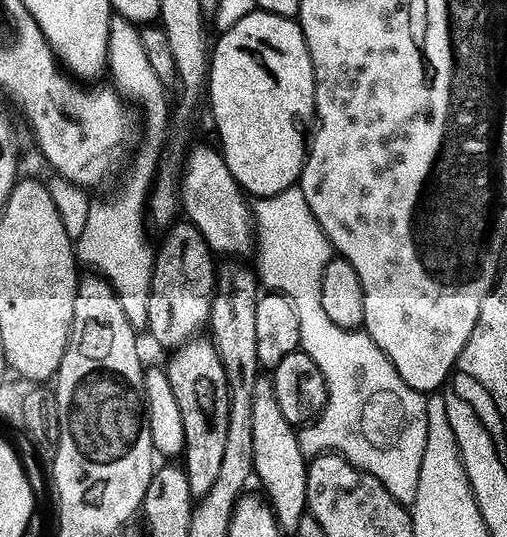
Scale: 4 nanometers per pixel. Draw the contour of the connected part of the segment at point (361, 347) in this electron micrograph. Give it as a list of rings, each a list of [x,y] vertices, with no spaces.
[[[292,187],[281,191],[277,195],[269,195],[268,197],[258,198],[253,205],[253,245],[259,249],[259,265],[257,264],[257,277],[260,282],[268,290],[284,293],[284,295],[293,303],[293,311],[297,311],[297,323],[301,327],[301,339],[299,340],[299,348],[309,355],[309,359],[313,359],[313,363],[317,363],[317,367],[321,371],[321,375],[327,384],[327,402],[323,405],[318,417],[314,418],[313,423],[308,423],[298,430],[299,446],[303,452],[303,456],[310,459],[318,457],[320,453],[338,453],[344,457],[349,463],[353,463],[359,469],[365,470],[369,475],[373,475],[385,487],[385,491],[389,491],[389,495],[393,495],[393,499],[397,499],[403,506],[410,507],[417,499],[417,479],[421,479],[421,455],[425,455],[425,435],[427,434],[427,397],[422,393],[418,393],[416,389],[411,389],[409,383],[405,383],[405,379],[401,379],[401,375],[397,375],[397,367],[393,367],[391,360],[385,355],[385,351],[381,351],[381,347],[377,347],[377,343],[373,343],[373,339],[362,328],[346,329],[345,327],[337,327],[337,323],[333,323],[333,319],[329,319],[328,313],[321,304],[321,275],[325,271],[325,267],[333,256],[333,250],[329,239],[325,235],[323,228],[317,223],[317,219],[313,215],[313,211],[309,211],[309,203],[305,203],[305,195],[297,187]]]

